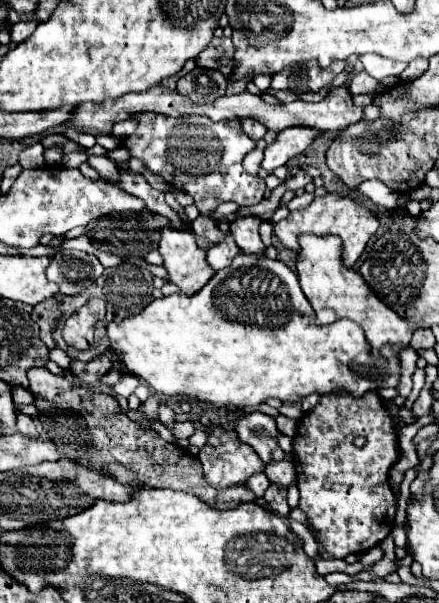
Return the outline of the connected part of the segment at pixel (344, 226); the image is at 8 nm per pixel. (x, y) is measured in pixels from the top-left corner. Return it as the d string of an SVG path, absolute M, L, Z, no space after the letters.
M325 194L323 198L315 198L311 206L303 210L295 210L289 214L289 218L275 224L275 236L291 250L297 252L297 234L313 232L313 234L337 234L343 238L343 262L347 266L353 266L359 256L363 254L369 238L375 236L379 228L377 212L357 204L349 196L337 196L337 194Z

